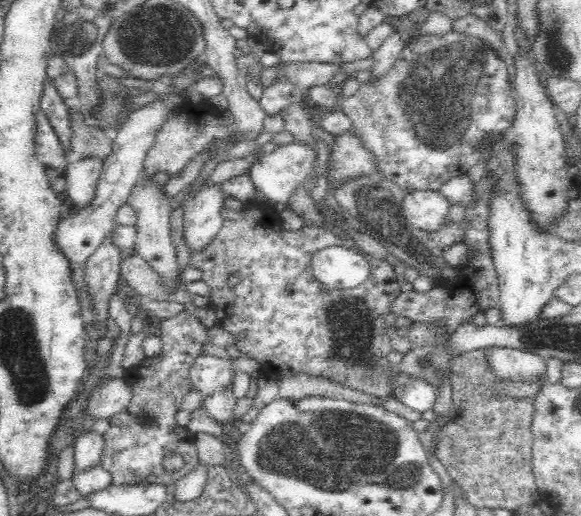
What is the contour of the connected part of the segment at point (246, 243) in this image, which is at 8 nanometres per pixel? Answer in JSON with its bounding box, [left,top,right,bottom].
[191,206,401,400]

